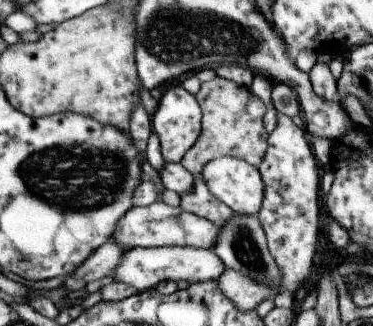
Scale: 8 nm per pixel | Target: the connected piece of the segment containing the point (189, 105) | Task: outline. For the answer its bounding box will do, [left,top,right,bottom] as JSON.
[153,85,203,163]

